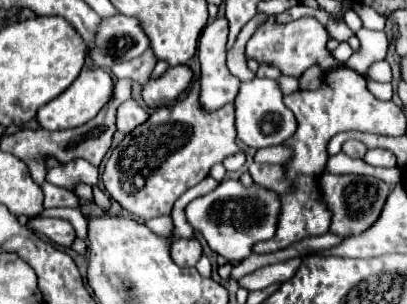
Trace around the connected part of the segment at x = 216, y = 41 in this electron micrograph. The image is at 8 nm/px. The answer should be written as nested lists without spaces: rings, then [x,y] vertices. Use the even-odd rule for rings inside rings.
[[[217,17],[209,23],[199,39],[201,61],[201,103],[205,109],[219,109],[235,101],[241,81],[225,65],[227,55],[227,19]]]

